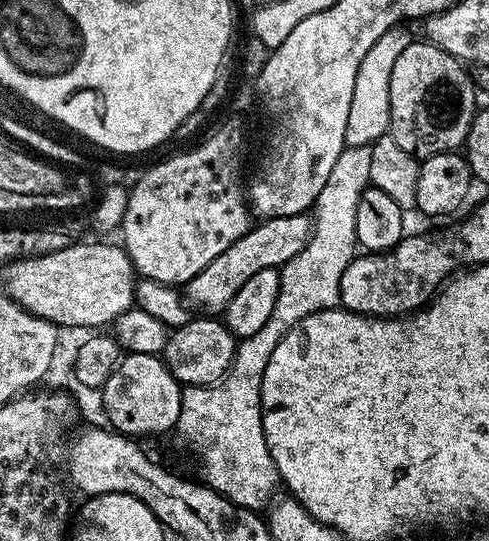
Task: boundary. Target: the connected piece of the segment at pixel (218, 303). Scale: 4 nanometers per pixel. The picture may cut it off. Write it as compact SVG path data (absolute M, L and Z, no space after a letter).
M307 214L268 218L252 225L251 229L245 232L245 236L241 236L241 240L225 248L225 252L221 252L221 256L217 256L213 264L205 264L205 268L201 268L201 272L197 272L193 280L186 282L186 301L194 309L196 306L199 309L196 311L199 312L226 311L229 300L237 296L245 280L249 280L257 272L282 268L289 260L293 260L293 256L297 256L297 252L301 252L301 248L307 246L311 238L312 225L312 219Z

